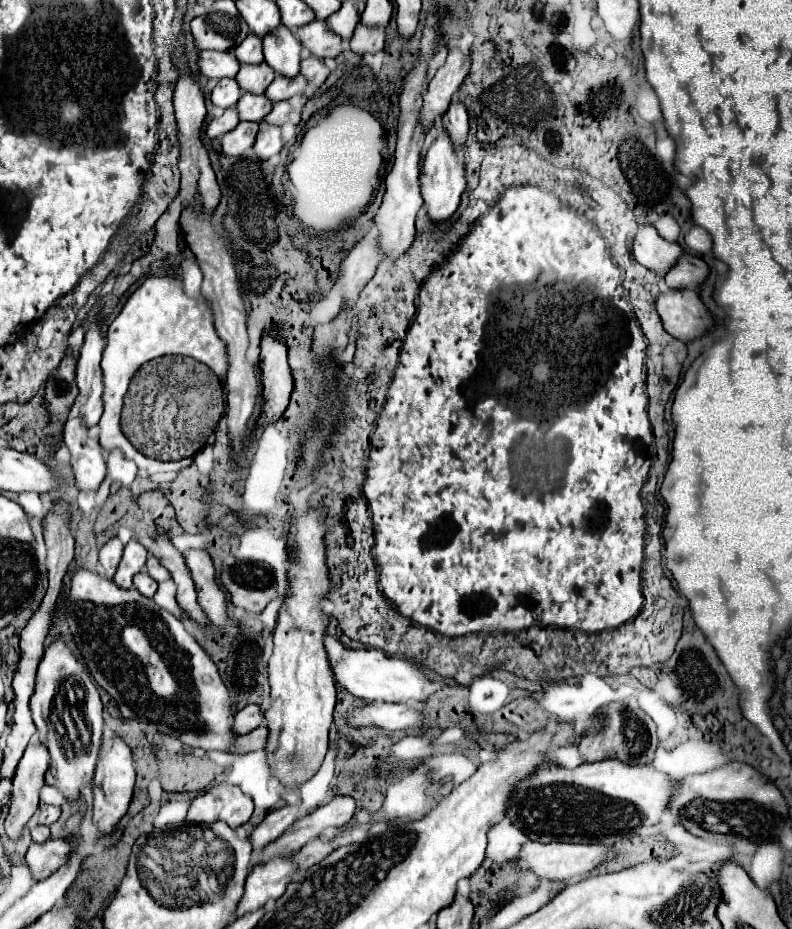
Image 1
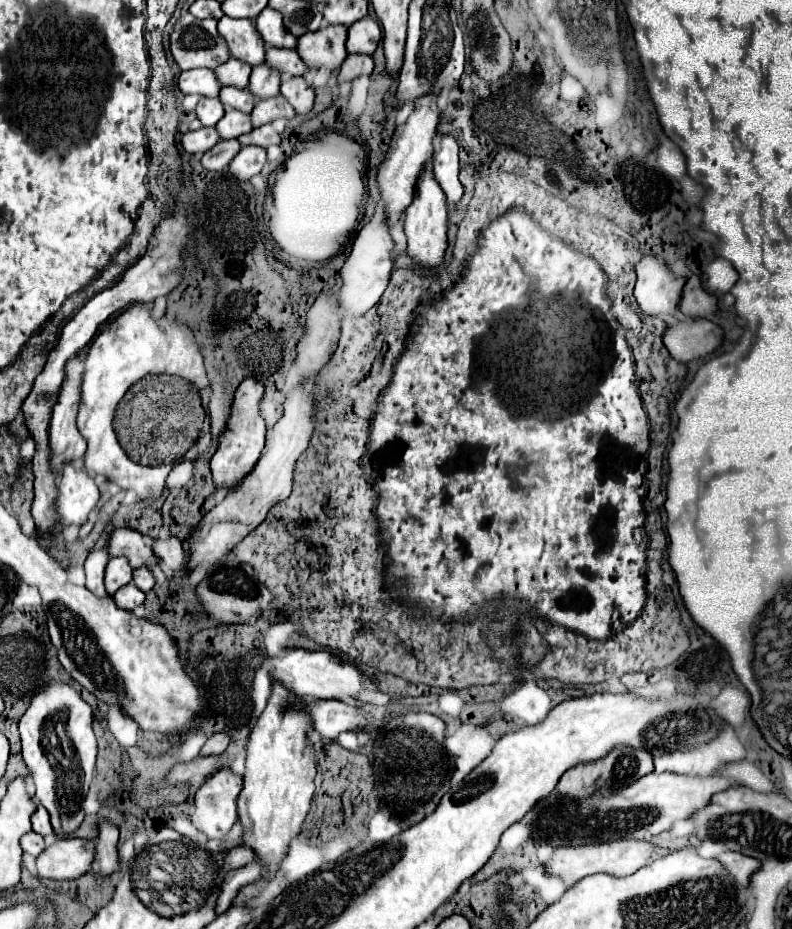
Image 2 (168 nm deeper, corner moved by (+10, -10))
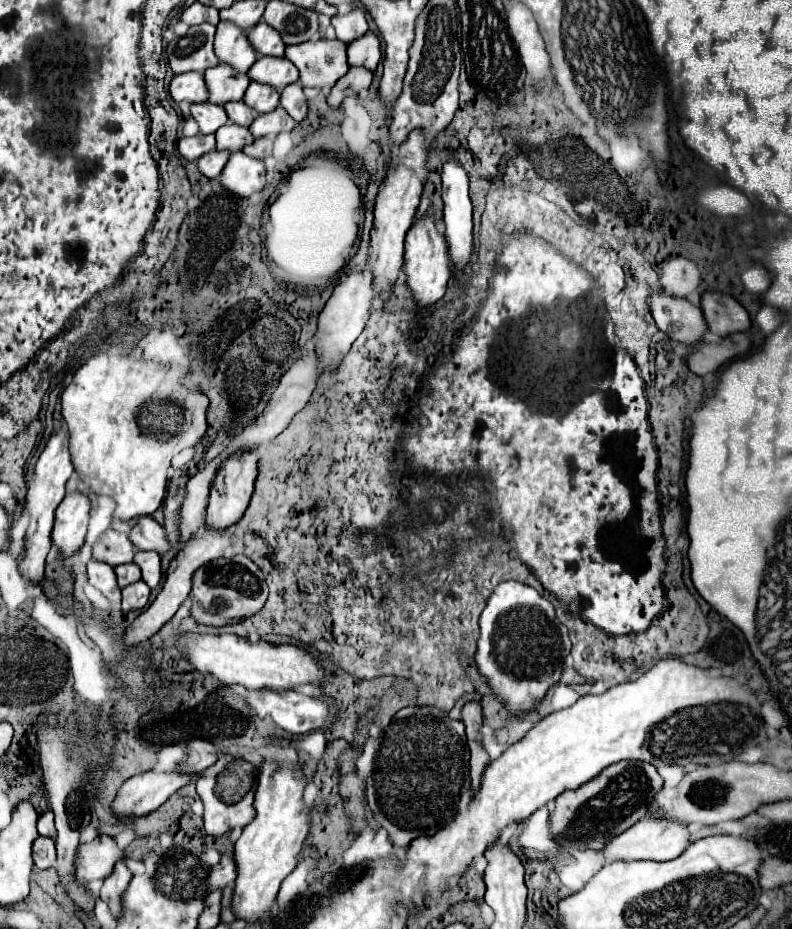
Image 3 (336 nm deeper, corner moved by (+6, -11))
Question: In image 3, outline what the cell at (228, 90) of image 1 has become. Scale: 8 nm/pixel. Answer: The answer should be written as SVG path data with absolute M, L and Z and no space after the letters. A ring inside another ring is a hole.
M200 102L200 104L192 104L192 116L200 126L202 134L212 134L216 132L220 126L224 126L228 122L226 110L218 104L212 102Z

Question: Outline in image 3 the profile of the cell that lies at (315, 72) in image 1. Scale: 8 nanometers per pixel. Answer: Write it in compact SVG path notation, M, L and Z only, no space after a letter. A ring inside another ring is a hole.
M294 82L290 86L286 86L282 90L282 96L280 96L280 106L296 120L296 122L302 122L308 114L308 102L306 102L306 96L302 92L302 84L300 82Z

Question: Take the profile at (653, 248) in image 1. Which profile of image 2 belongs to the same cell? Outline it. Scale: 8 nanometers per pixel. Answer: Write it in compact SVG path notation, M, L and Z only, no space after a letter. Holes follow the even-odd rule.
M652 255L642 257L642 261L636 265L636 275L638 281L634 297L640 309L652 317L674 317L686 281L682 277L672 275L668 267Z

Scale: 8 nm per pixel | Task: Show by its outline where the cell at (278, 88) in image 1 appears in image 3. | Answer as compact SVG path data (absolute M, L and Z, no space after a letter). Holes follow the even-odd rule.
M276 108L268 114L260 114L252 124L250 124L250 132L254 138L262 138L262 136L276 136L284 130L292 130L296 126L296 122L292 120L292 116L284 110L284 108Z

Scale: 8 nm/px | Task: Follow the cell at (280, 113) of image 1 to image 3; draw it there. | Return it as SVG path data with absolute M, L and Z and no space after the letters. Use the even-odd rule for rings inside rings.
M256 138L252 144L244 146L244 152L248 156L254 156L254 158L262 160L262 158L266 158L266 156L272 154L272 146L274 146L272 138Z

